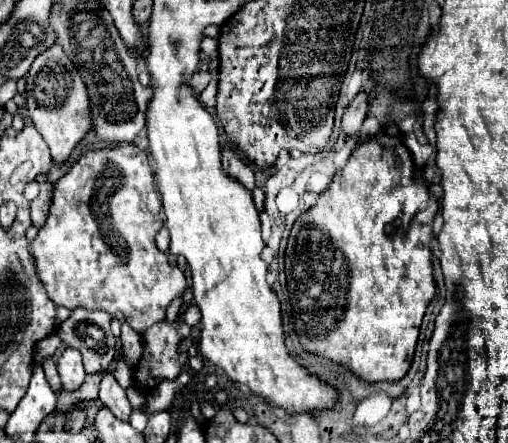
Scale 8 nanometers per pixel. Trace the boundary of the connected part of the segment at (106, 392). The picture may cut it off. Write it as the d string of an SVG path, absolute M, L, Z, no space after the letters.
M113 373L101 379L101 391L99 391L101 403L119 419L119 421L129 421L129 415L133 411L127 393L117 385Z

